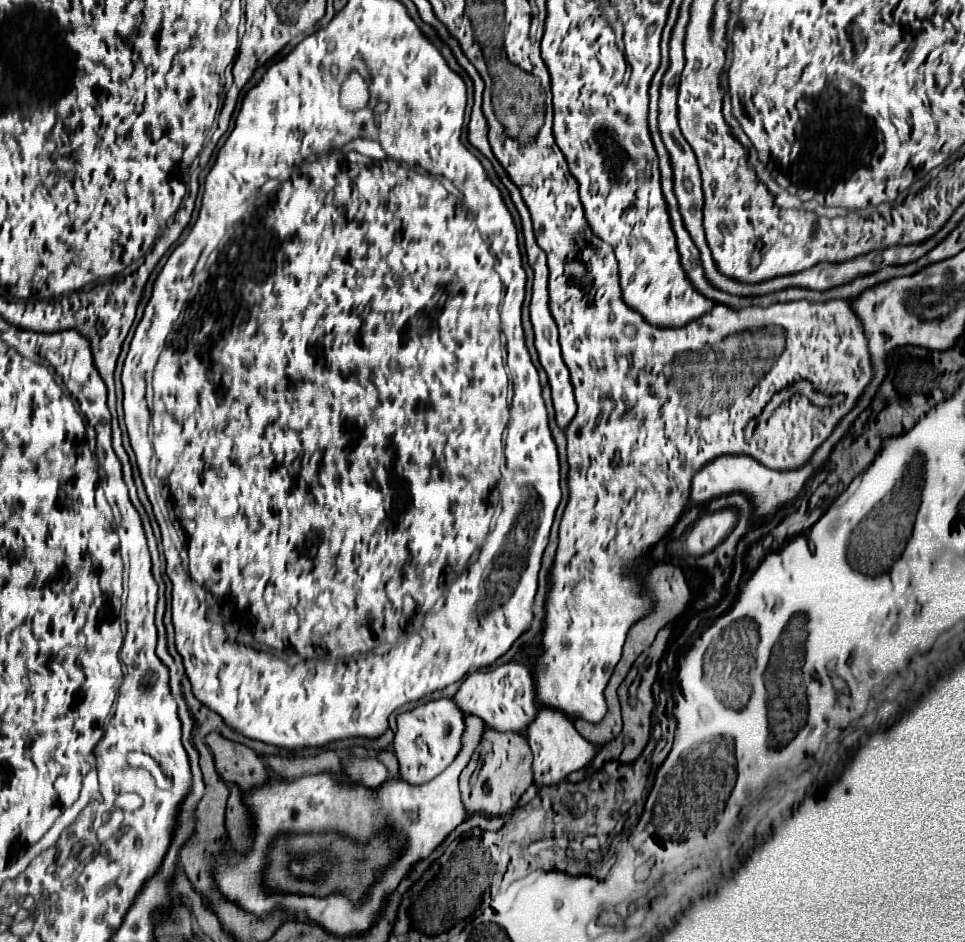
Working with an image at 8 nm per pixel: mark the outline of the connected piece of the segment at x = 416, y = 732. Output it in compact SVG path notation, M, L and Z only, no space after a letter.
M439 698L427 705L415 707L413 711L401 713L397 717L397 733L393 741L395 755L401 767L401 779L413 785L421 785L445 771L461 749L461 733L463 713L450 698Z

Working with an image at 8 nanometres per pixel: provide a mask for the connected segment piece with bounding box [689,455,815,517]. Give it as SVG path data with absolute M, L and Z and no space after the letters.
M721 455L717 459L709 461L703 469L699 469L695 473L695 477L691 481L691 495L689 497L693 503L701 503L701 501L709 501L711 497L717 497L723 493L743 491L753 497L753 503L757 507L757 515L765 517L765 515L771 515L781 505L793 501L801 493L805 481L813 473L815 473L815 467L811 467L809 461L805 467L799 467L793 471L773 471L749 455Z

